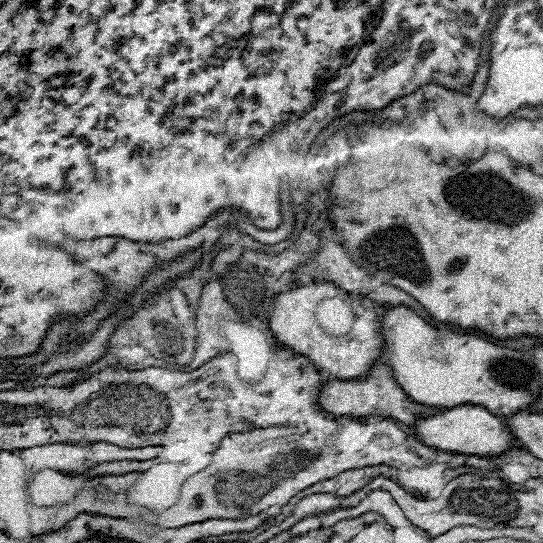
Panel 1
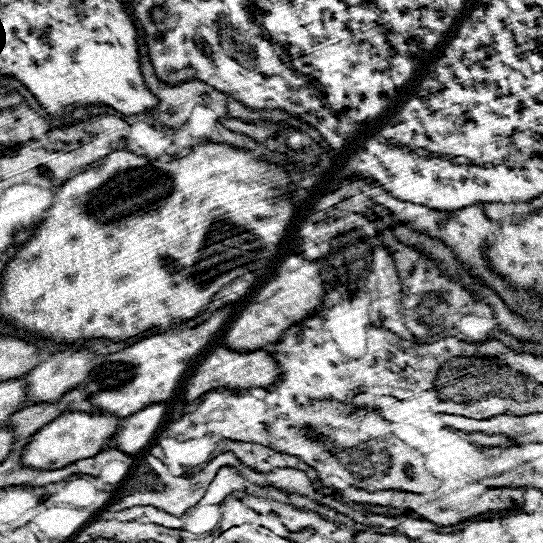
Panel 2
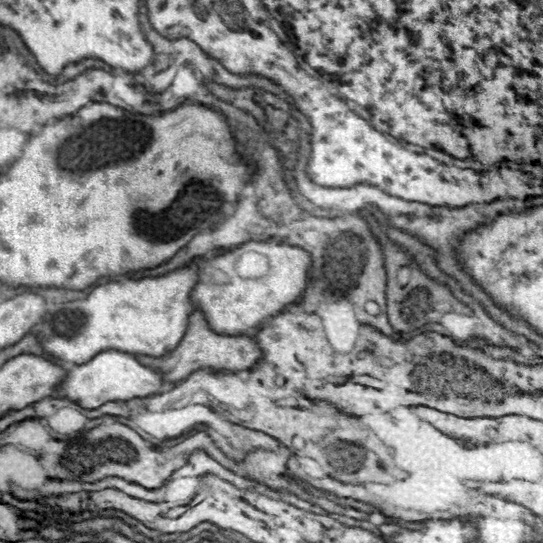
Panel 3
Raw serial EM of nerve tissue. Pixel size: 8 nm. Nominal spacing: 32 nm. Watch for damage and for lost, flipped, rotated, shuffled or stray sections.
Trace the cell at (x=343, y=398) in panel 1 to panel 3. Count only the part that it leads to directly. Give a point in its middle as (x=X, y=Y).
(x=202, y=347)

